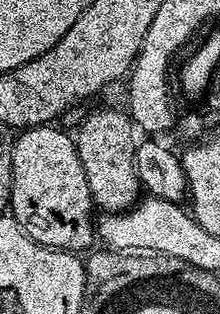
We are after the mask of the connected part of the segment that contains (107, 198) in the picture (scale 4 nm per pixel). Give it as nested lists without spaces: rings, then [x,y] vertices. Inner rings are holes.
[[[123,109],[120,110],[96,110],[86,115],[80,131],[74,134],[76,155],[78,160],[82,160],[92,201],[105,214],[121,214],[123,210],[131,210],[142,197],[142,187],[134,168],[138,138],[132,135],[132,119]]]

